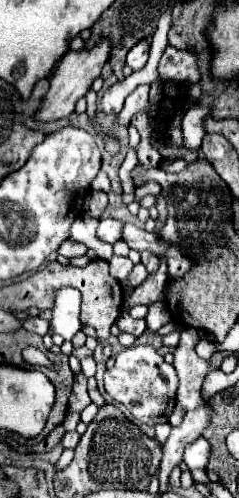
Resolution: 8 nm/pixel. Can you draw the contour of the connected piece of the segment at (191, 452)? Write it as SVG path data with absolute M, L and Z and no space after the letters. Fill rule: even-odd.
M198 437L184 449L184 463L188 469L206 469L206 461L210 457L210 445L204 437Z

